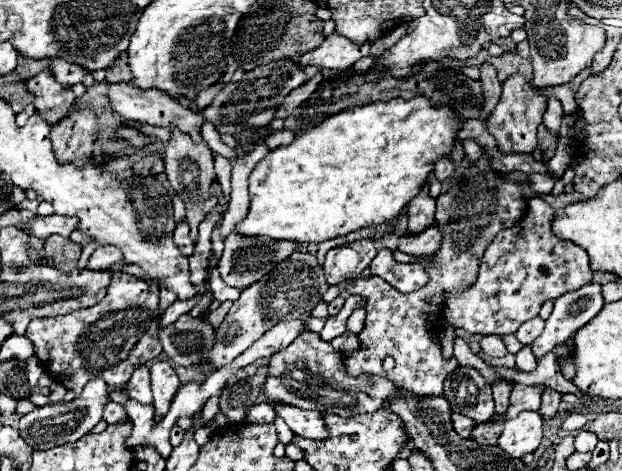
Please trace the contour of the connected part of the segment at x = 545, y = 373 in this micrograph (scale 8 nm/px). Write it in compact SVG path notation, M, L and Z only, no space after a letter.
M548 352L546 356L542 356L538 360L538 368L534 372L520 372L516 368L504 368L504 366L492 366L500 376L512 380L512 382L522 382L522 384L544 384L548 388L554 390L562 390L562 392L570 392L570 394L578 394L582 396L580 390L570 388L570 382L564 378L564 374L560 372L560 366L556 364L556 356L552 352Z

